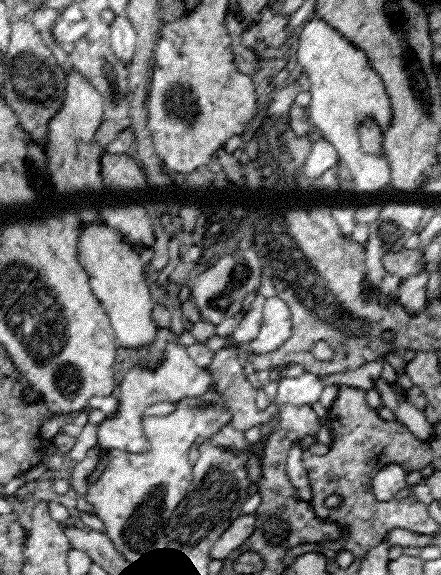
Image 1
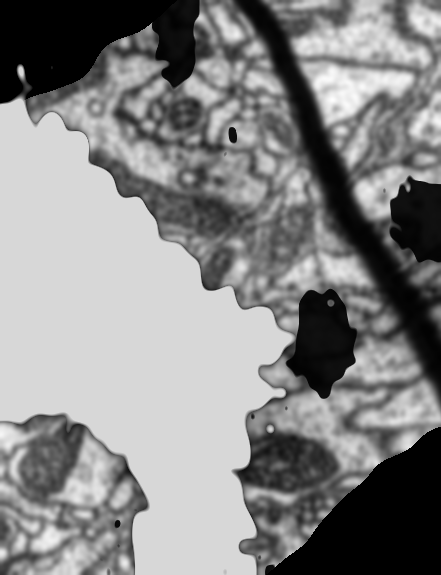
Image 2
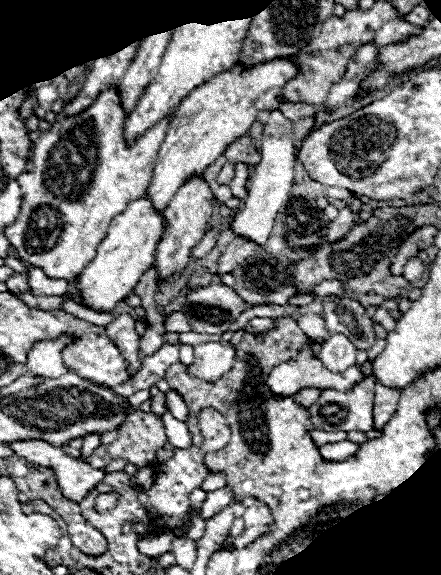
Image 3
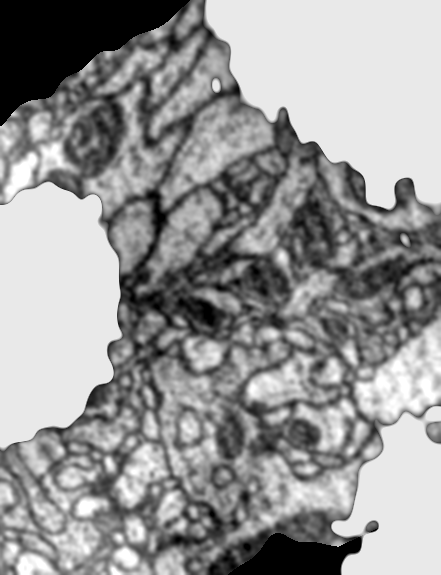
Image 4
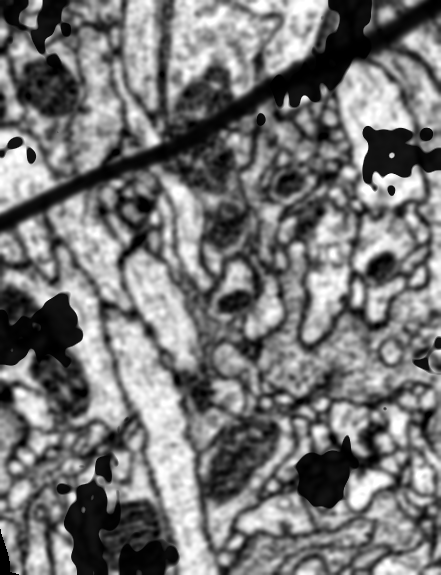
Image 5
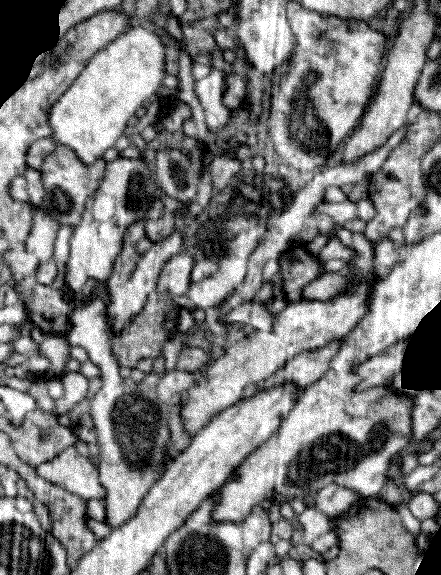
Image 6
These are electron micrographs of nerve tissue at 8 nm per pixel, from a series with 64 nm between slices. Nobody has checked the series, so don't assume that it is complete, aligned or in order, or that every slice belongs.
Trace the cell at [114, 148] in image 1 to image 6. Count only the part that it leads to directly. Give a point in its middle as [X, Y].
[360, 191]

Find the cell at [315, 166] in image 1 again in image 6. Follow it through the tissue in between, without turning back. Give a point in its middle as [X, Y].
[211, 91]

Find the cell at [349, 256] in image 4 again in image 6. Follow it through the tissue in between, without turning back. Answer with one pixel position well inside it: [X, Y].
[221, 169]

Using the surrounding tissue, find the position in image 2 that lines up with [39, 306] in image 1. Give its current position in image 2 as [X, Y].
[288, 453]

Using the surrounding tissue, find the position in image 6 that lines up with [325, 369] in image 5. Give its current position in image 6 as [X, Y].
[103, 321]

